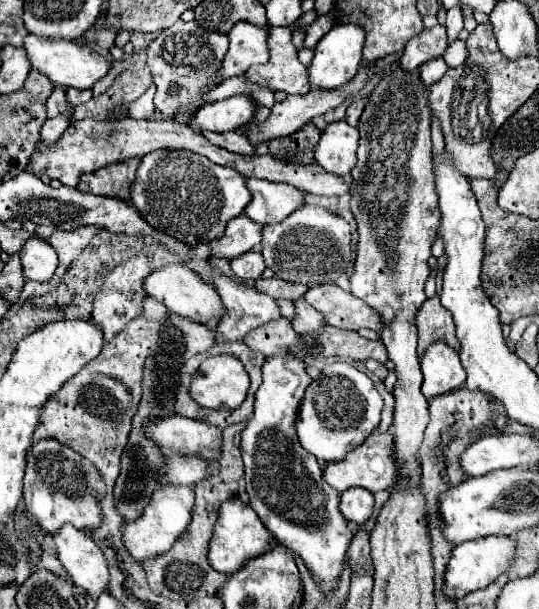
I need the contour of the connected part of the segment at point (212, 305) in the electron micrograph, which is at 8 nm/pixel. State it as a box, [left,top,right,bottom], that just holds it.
[145,264,225,324]

